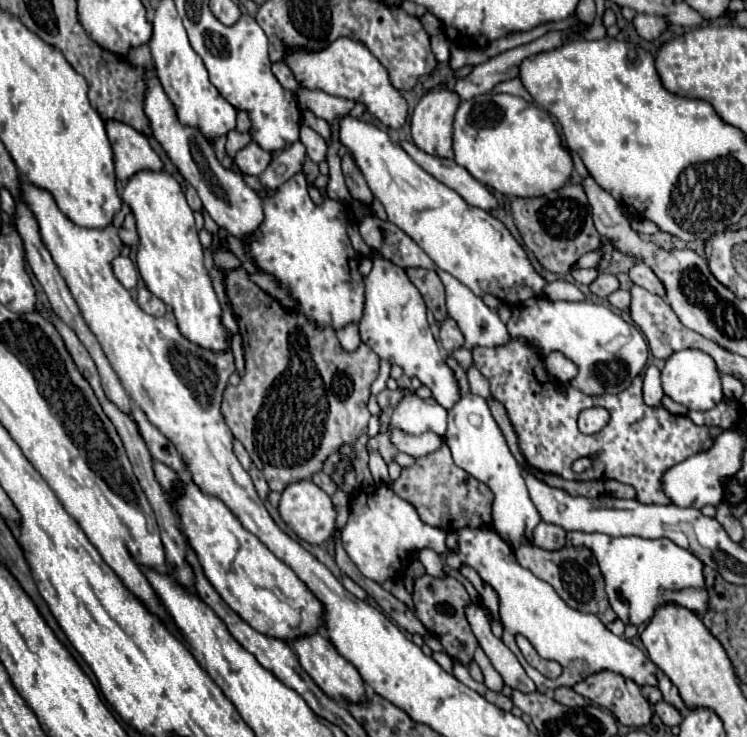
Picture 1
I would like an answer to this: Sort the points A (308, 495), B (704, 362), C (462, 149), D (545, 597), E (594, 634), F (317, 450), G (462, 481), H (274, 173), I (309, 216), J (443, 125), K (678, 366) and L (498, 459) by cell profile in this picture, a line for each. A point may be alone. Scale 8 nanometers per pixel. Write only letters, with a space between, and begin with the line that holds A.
A
B K
C
D E
F
G
H
I
J
L

